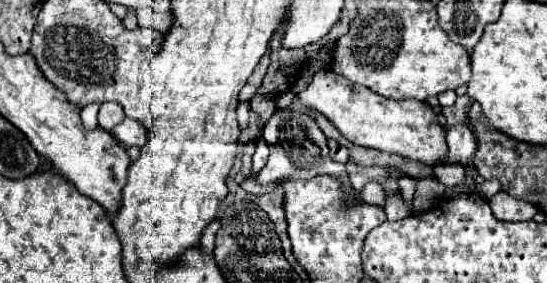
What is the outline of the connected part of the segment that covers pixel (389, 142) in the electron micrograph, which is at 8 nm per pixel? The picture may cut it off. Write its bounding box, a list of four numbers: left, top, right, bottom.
[300,71,450,165]

